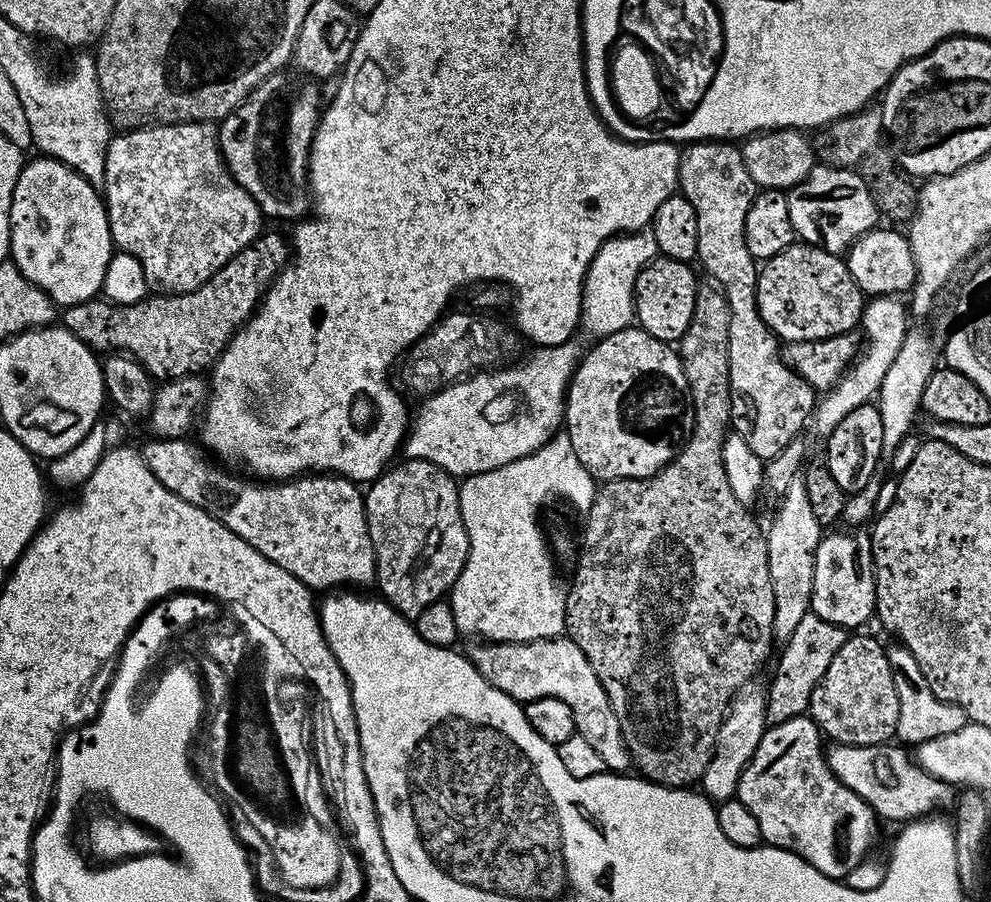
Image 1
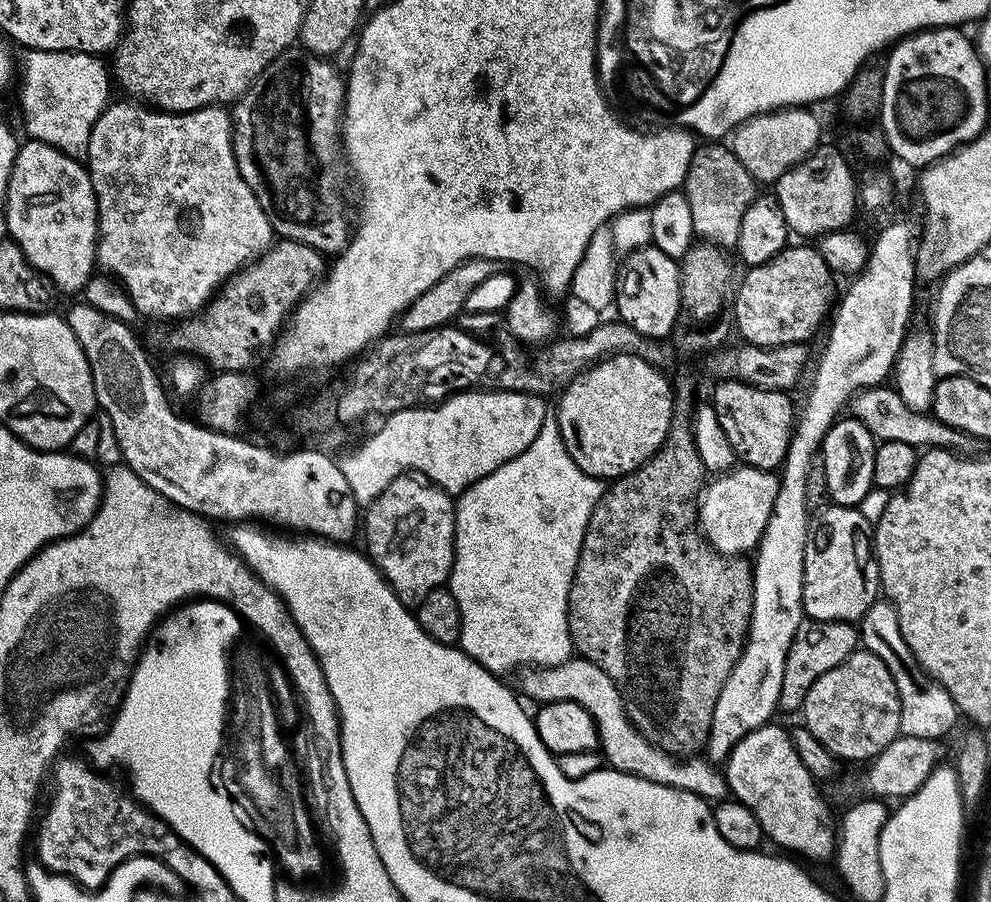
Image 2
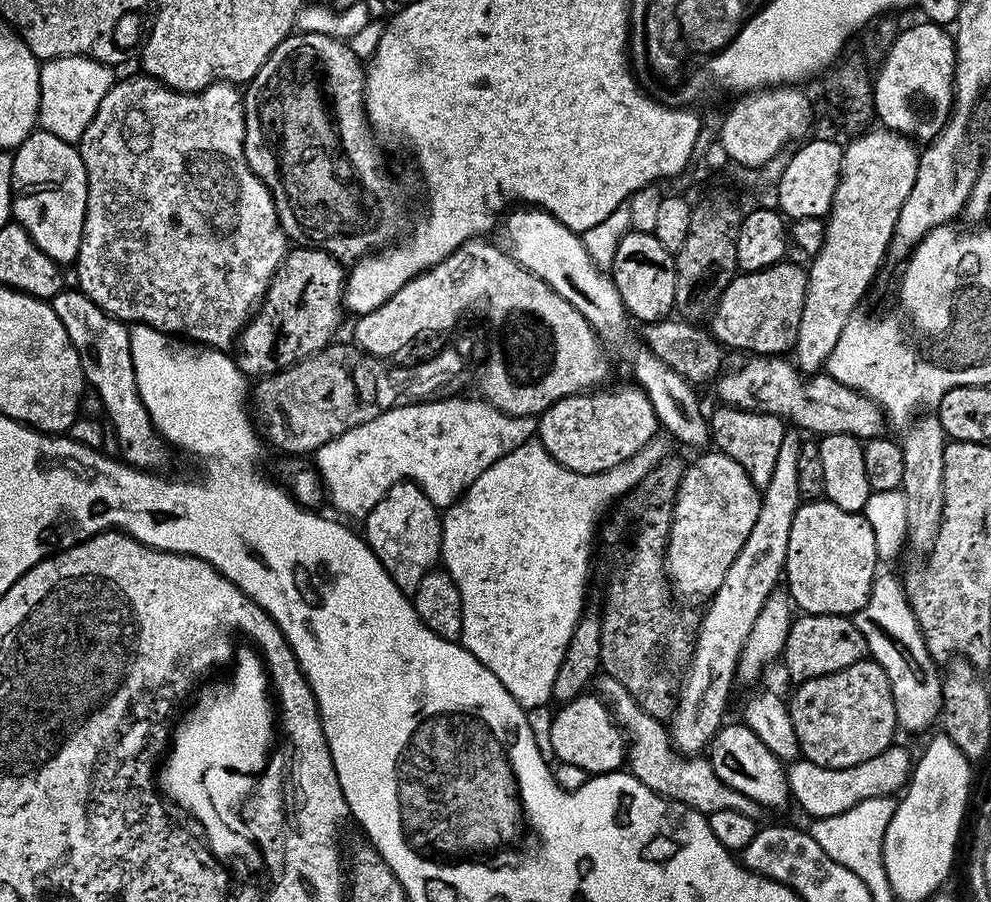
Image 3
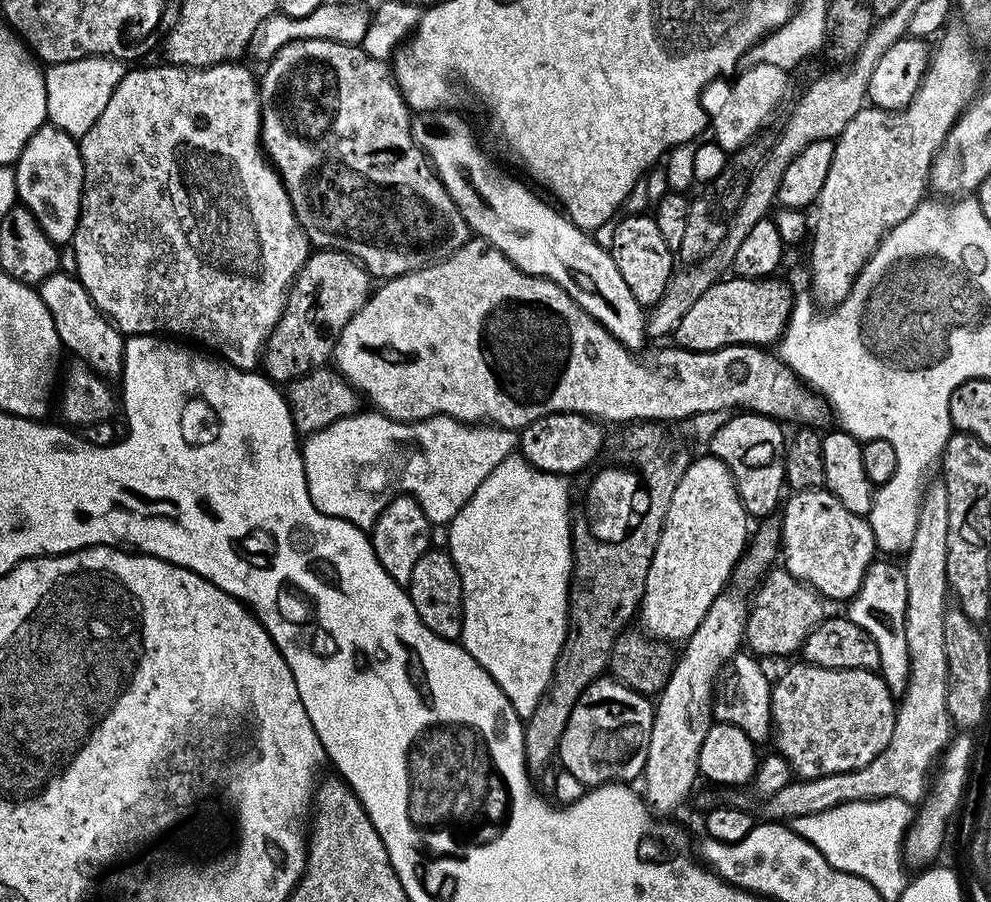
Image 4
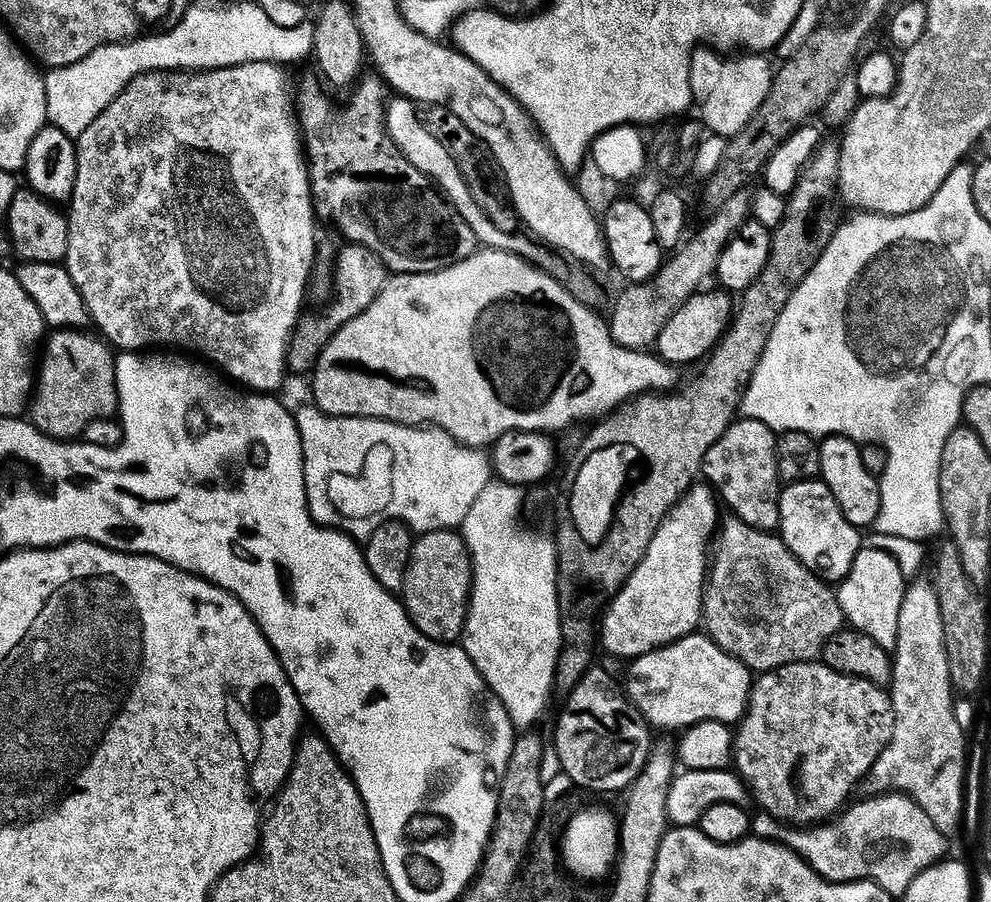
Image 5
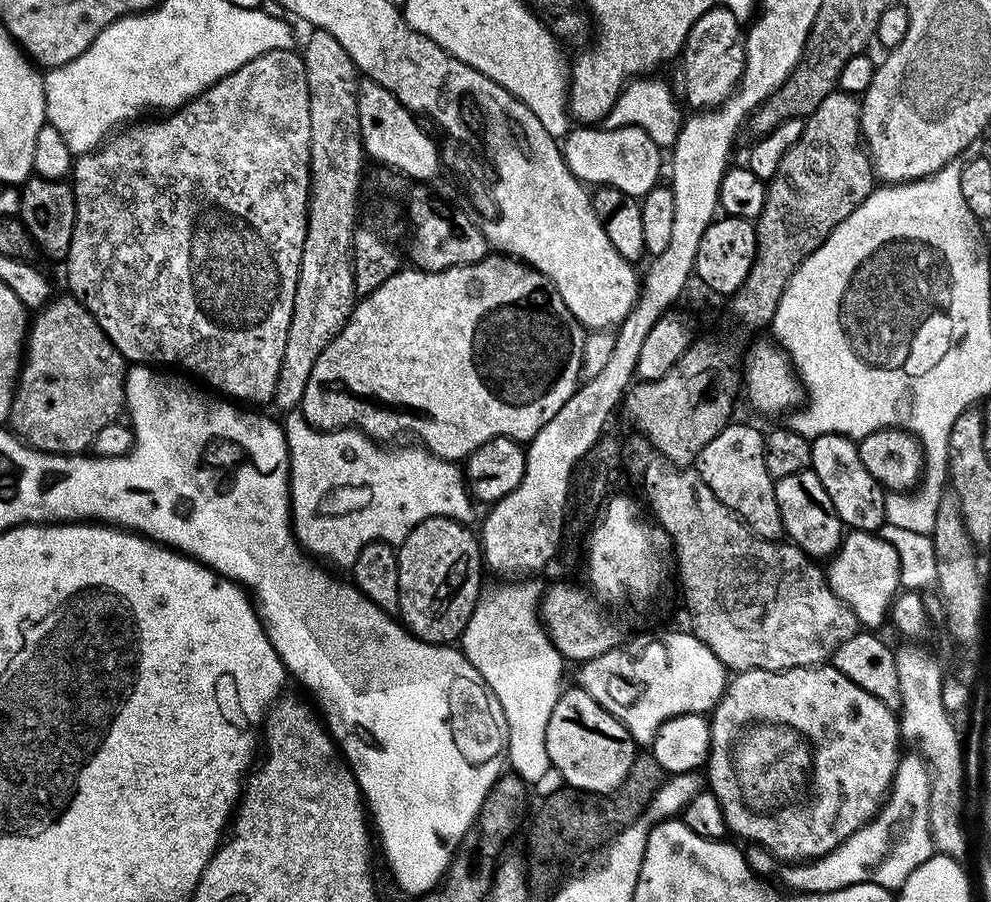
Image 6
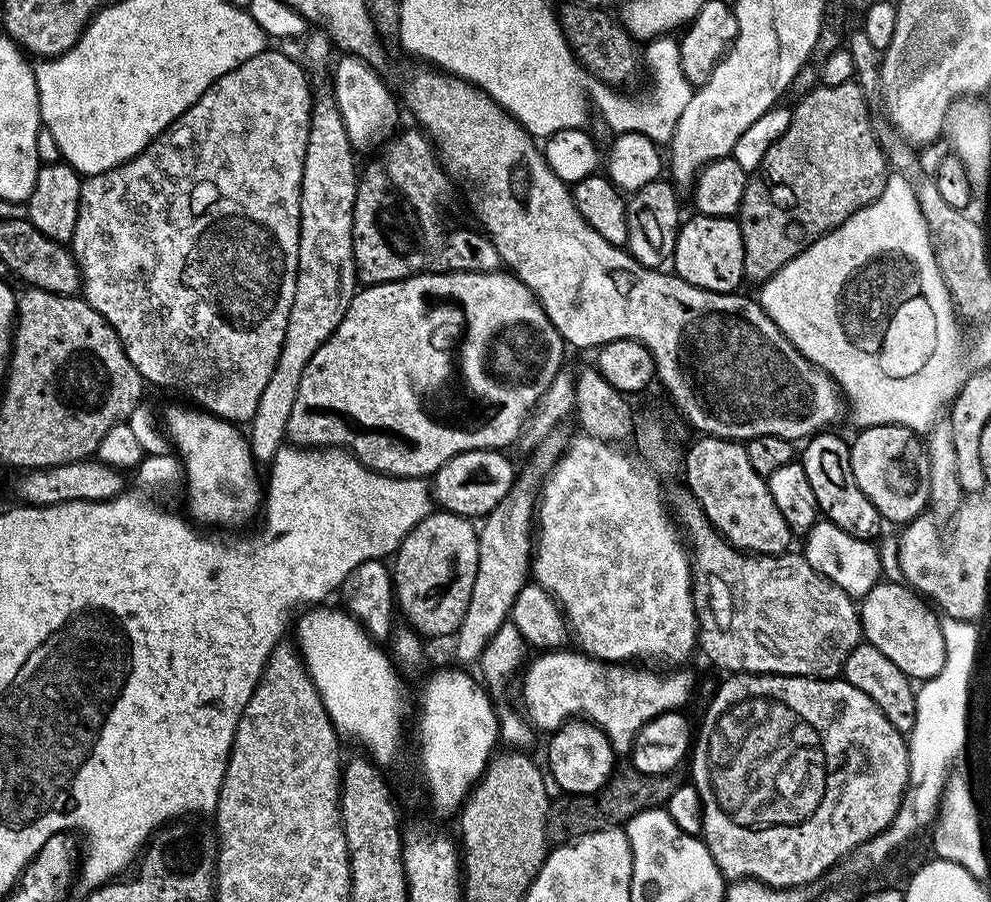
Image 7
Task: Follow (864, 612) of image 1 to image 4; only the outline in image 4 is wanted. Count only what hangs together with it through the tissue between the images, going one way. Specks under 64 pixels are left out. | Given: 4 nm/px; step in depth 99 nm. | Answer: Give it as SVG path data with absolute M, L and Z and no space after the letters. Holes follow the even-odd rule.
M815 488L805 492L792 492L783 501L782 512L784 516L780 520L780 539L782 541L782 564L794 578L811 586L814 591L820 593L825 601L844 600L851 601L852 597L862 586L864 575L872 565L877 555L876 539L872 533L872 527L867 519L858 514L850 514L834 494L824 488Z

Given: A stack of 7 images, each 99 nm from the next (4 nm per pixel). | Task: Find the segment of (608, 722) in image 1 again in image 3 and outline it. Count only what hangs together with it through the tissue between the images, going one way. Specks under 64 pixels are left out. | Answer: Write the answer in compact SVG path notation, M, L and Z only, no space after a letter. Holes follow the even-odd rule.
M604 674L599 680L599 695L611 708L616 723L626 737L627 771L631 772L634 778L638 778L638 782L668 800L676 800L679 804L685 804L705 814L714 810L738 810L738 814L746 814L746 818L754 818L757 821L761 819L760 804L754 802L754 798L746 798L742 790L726 786L726 782L722 782L722 778L714 774L711 759L700 754L677 752L665 721L646 714L646 710L638 706L635 698L614 677Z

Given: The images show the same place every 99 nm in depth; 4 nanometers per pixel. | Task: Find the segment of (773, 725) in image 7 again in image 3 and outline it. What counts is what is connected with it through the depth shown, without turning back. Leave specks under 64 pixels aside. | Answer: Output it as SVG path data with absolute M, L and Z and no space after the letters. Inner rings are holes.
M865 658L854 662L854 666L846 666L846 670L838 670L834 674L826 674L818 678L810 678L806 682L796 684L792 700L787 701L790 722L794 722L794 734L798 734L800 755L803 759L828 768L844 768L858 766L875 755L882 754L894 744L898 725L894 710L894 694L890 690L890 678L886 678L886 670L878 666L875 660Z

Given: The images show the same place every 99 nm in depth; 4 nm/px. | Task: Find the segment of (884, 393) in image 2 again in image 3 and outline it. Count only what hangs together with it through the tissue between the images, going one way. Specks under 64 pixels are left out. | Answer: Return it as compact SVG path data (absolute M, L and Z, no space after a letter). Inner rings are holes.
M752 354L745 360L748 361L738 365L733 372L721 371L715 381L716 392L727 407L744 408L748 412L768 412L788 422L793 420L797 429L805 433L816 432L817 437L850 434L863 442L885 435L884 410L865 392L846 386L827 374L812 374L805 378L795 363L783 355Z

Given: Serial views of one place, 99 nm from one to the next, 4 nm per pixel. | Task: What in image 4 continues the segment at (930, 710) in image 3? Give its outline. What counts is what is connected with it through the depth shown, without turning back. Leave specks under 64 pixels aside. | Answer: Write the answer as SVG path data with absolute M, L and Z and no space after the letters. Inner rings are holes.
M873 559L872 565L866 570L862 586L847 605L849 608L846 609L846 615L858 626L862 626L862 630L866 630L870 638L874 638L874 643L878 645L879 674L891 690L893 697L899 698L904 695L910 674L910 646L906 646L906 578L903 567L899 563L891 564L888 560L891 559Z

